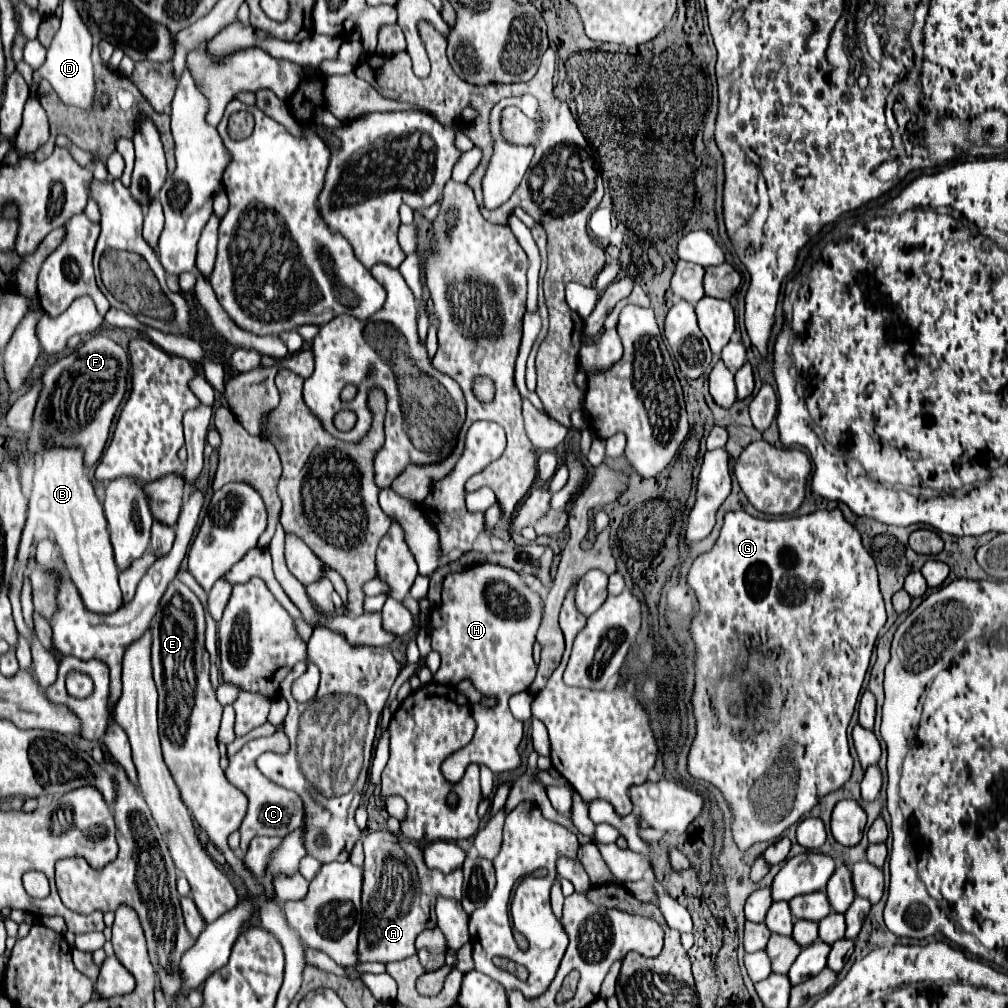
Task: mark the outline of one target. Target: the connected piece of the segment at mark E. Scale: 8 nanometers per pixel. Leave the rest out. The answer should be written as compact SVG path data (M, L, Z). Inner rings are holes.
M178 578L168 586L160 600L156 618L152 620L152 668L158 688L158 716L160 716L160 740L164 762L176 780L186 808L194 820L208 834L214 846L224 854L232 870L246 882L250 894L260 892L260 882L244 868L242 858L228 848L226 840L236 832L246 816L246 796L232 786L224 770L220 768L220 754L216 746L216 734L220 726L222 706L214 696L208 674L208 652L204 648L204 608L198 596L184 586Z

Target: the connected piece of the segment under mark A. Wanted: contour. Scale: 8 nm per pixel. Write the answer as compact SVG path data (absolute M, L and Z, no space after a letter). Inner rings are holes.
M380 830L380 832L370 832L364 836L364 854L366 854L366 860L364 860L364 886L362 886L362 928L360 928L360 944L358 944L358 964L364 964L364 962L400 962L400 960L406 960L408 956L414 956L416 954L416 948L414 948L414 942L416 942L416 936L426 930L426 928L434 928L436 926L436 920L430 918L430 908L434 906L436 902L436 896L442 894L442 896L448 896L448 898L456 898L460 900L462 898L462 870L454 870L450 874L444 874L440 870L432 870L432 878L428 876L428 870L424 866L424 876L418 874L418 868L416 868L416 876L418 876L418 884L412 884L412 860L410 856L406 856L406 852L402 850L400 846L400 840L396 840L396 836L392 836L388 830Z

